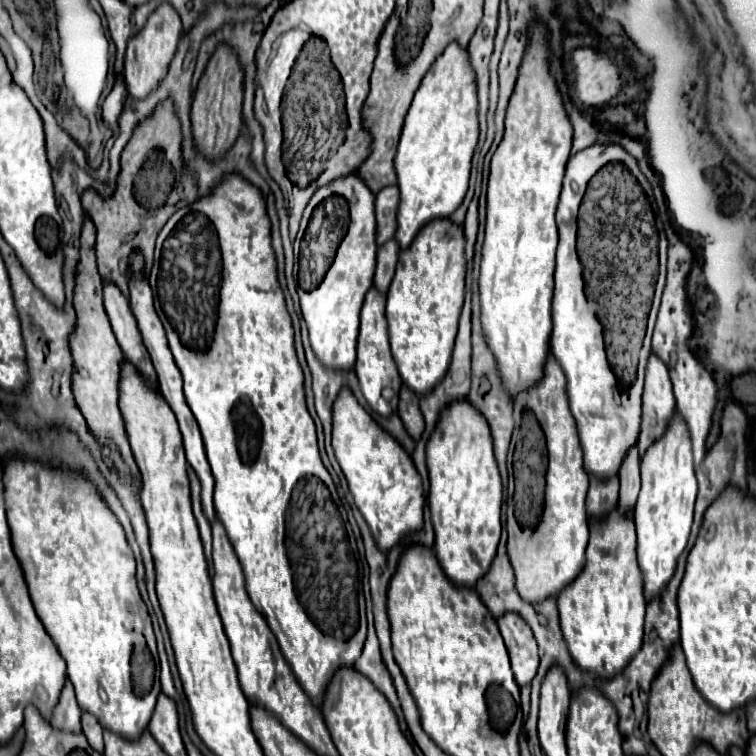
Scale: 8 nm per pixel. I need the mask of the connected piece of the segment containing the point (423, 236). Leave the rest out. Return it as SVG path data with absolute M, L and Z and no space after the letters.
M436 219L416 233L416 241L400 251L396 275L386 293L386 317L390 329L392 355L398 365L404 385L414 393L424 395L432 391L446 375L454 337L458 331L458 317L464 305L466 287L466 237L464 227L450 219Z

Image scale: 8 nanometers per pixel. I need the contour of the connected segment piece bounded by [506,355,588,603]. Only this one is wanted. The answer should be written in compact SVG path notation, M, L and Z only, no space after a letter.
M548 355L544 363L544 375L542 379L528 391L528 407L534 409L534 415L538 417L542 431L546 433L546 443L548 443L548 471L546 471L546 489L544 489L544 511L542 511L542 521L532 527L530 531L524 531L516 517L510 513L508 515L508 555L516 573L516 587L518 593L528 599L528 601L540 601L550 595L558 595L564 585L572 583L580 569L584 567L584 549L588 543L588 515L586 515L586 493L588 493L588 475L582 465L582 449L580 449L580 439L578 439L578 429L576 421L570 413L568 405L568 395L566 394L567 380L565 374L560 369L560 363L556 361L554 355Z

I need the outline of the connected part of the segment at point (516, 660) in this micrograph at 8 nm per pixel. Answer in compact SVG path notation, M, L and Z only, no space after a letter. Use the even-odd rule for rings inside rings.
M512 611L500 615L496 621L510 653L516 683L518 685L530 683L538 669L538 645L532 629L518 613Z

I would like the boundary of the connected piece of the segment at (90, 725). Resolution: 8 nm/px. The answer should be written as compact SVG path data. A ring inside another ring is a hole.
M82 711L82 731L88 737L90 747L94 747L96 751L102 753L102 749L104 749L104 743L102 743L102 725L100 725L100 721L94 719L92 713L88 715L86 711Z

